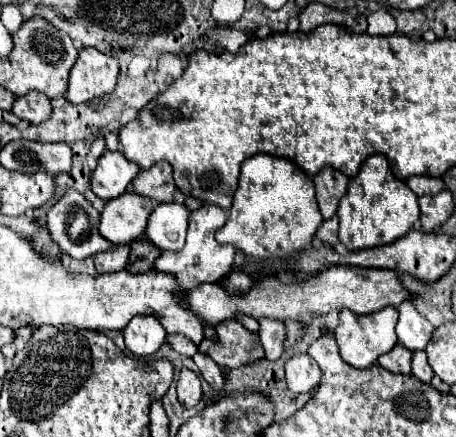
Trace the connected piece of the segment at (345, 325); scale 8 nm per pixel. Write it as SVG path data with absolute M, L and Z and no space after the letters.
M393 306L381 308L379 312L365 314L365 316L355 316L353 312L339 312L339 324L333 330L333 336L337 340L341 358L355 368L367 368L375 364L381 354L389 352L397 344L397 334L395 334L397 318L399 314L397 314L397 308Z

